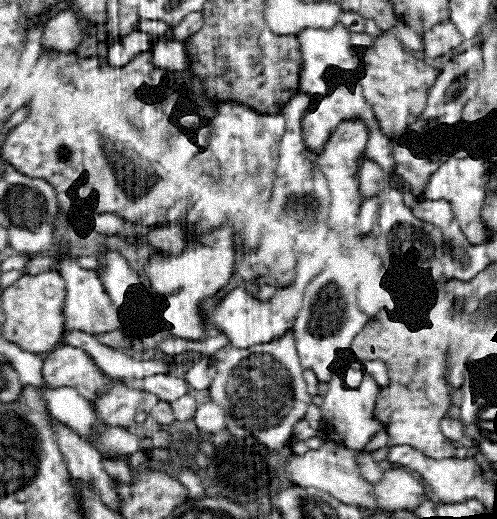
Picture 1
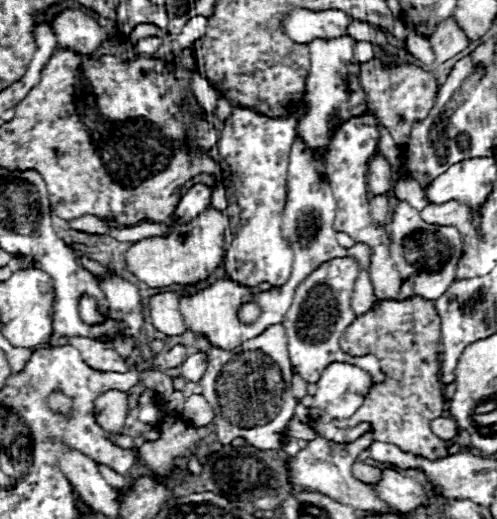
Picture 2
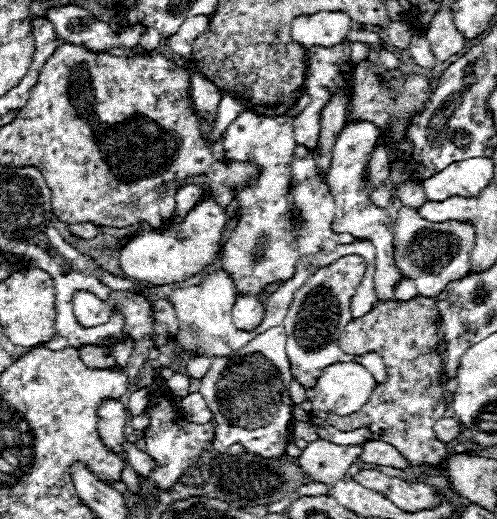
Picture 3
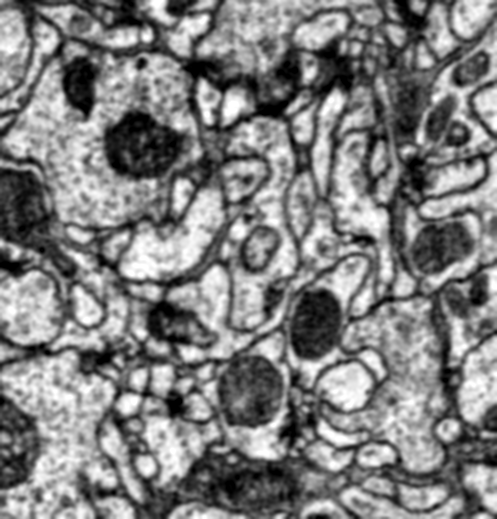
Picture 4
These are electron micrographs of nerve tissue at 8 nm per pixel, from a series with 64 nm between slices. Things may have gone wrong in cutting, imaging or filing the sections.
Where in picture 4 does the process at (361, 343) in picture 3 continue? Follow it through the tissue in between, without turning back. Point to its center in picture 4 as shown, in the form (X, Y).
(405, 409)

